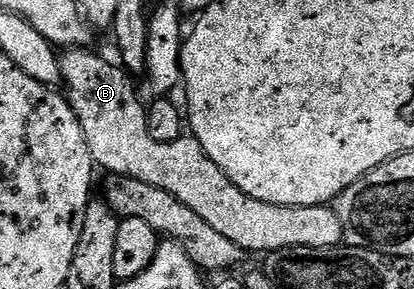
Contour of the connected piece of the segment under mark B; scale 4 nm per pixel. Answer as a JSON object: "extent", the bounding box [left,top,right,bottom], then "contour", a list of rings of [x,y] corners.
{"extent":[59,47,343,254],"contour":[[[89,47],[68,48],[61,53],[59,64],[62,71],[61,83],[66,84],[64,95],[66,101],[72,106],[76,118],[80,122],[80,130],[84,130],[84,142],[88,142],[88,150],[92,154],[95,165],[99,169],[103,168],[103,173],[112,176],[131,176],[140,182],[148,182],[148,186],[160,186],[172,194],[172,198],[180,198],[184,206],[189,206],[204,218],[204,222],[210,223],[219,233],[224,234],[224,238],[229,238],[231,242],[236,242],[248,254],[262,252],[269,254],[279,252],[285,248],[336,248],[343,243],[342,227],[340,218],[336,218],[333,207],[325,204],[308,206],[307,208],[289,208],[288,206],[276,206],[268,202],[260,202],[244,190],[240,190],[204,154],[200,142],[192,134],[183,134],[179,140],[171,144],[156,142],[152,134],[148,134],[148,118],[146,117],[147,105],[138,101],[138,96],[134,93],[134,84],[131,73],[125,68],[114,64],[110,60],[105,60],[102,56],[97,56],[94,52],[89,52]]]}

